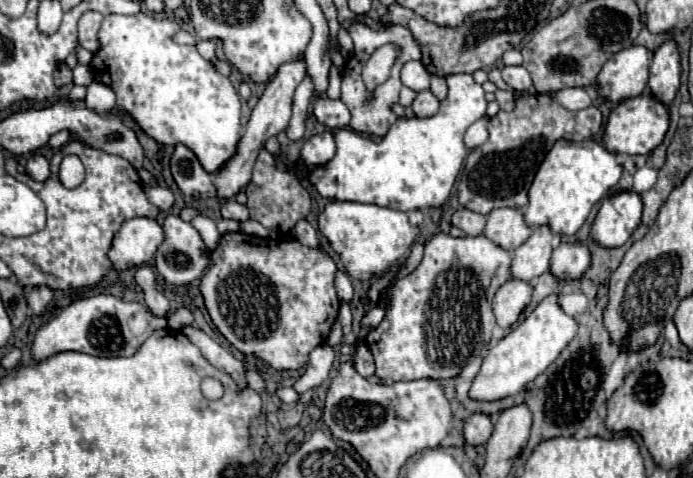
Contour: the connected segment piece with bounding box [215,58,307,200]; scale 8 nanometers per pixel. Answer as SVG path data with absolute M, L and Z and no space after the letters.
M297 58L289 64L283 64L277 74L273 76L273 80L267 84L265 92L261 94L259 102L255 104L255 108L251 110L251 116L245 124L245 132L239 138L239 148L235 152L235 156L231 160L227 160L227 164L223 164L223 168L219 168L219 172L215 172L215 186L217 186L217 198L221 200L229 200L233 198L243 186L249 184L251 180L251 172L257 160L259 150L265 146L265 142L271 136L277 136L279 132L287 130L289 118L291 118L291 102L293 102L293 92L297 88L297 84L305 78L307 70L305 70L305 60Z

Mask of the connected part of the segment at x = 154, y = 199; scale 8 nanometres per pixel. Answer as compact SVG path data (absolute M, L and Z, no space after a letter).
M143 186L147 198L151 200L151 204L155 204L161 210L169 210L173 206L173 194L167 188L159 188L159 186Z

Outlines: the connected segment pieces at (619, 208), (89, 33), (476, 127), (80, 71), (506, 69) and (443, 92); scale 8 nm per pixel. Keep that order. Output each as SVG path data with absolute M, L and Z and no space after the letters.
M617 192L607 200L603 198L591 226L591 236L603 248L623 246L639 226L641 210L643 202L635 192Z
M85 12L79 20L79 44L89 52L95 52L99 48L97 32L101 22L103 22L103 14L99 12Z
M483 116L483 118L479 118L475 124L471 124L467 128L467 132L465 132L465 144L467 144L467 148L475 148L475 146L483 144L489 138L487 122L489 122L489 118Z
M77 64L75 70L73 70L73 84L75 86L89 86L91 82L93 82L93 74L91 74L89 66Z
M503 66L501 70L503 74L503 80L513 88L513 90L529 90L533 88L533 82L531 82L531 76L529 72L523 68L523 66Z
M431 76L431 92L443 100L447 96L447 84L445 84L445 78L439 78L439 76Z

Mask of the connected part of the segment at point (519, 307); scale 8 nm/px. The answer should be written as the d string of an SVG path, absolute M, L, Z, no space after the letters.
M507 280L493 298L493 314L501 328L511 328L531 300L531 286L523 280Z

